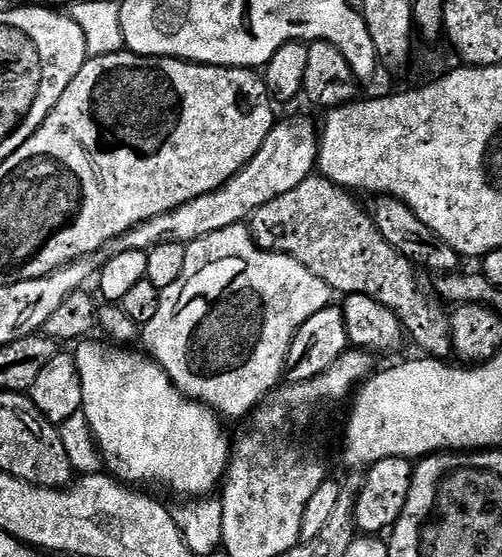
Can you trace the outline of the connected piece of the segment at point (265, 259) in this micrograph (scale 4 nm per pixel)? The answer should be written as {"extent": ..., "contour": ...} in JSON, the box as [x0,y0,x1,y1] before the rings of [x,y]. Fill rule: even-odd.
{"extent":[142,226,332,419],"contour":[[[239,226],[233,228],[220,229],[218,232],[209,236],[200,237],[194,242],[187,243],[186,268],[182,270],[181,281],[170,284],[170,288],[160,291],[160,307],[158,313],[154,315],[154,320],[150,320],[142,328],[142,342],[146,347],[147,353],[164,369],[166,376],[187,398],[193,398],[195,402],[202,402],[206,406],[211,406],[221,419],[240,418],[251,415],[252,411],[264,401],[265,397],[272,393],[277,386],[281,385],[285,377],[284,365],[290,352],[290,344],[302,326],[315,312],[320,312],[332,302],[332,291],[327,284],[320,278],[314,276],[305,265],[299,264],[298,260],[286,256],[282,253],[274,253],[270,250],[262,249],[252,238],[249,227]]]}

